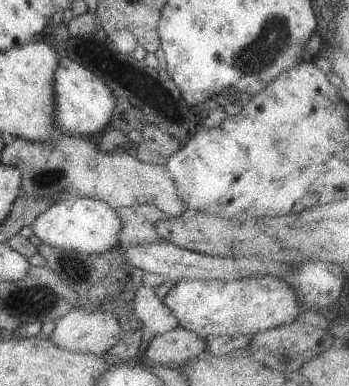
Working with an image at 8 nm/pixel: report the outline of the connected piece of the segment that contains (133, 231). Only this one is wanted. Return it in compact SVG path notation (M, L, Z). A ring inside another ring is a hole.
M136 204L114 210L122 224L122 231L117 235L118 246L121 248L161 241L154 226L167 216L159 209L148 204Z

